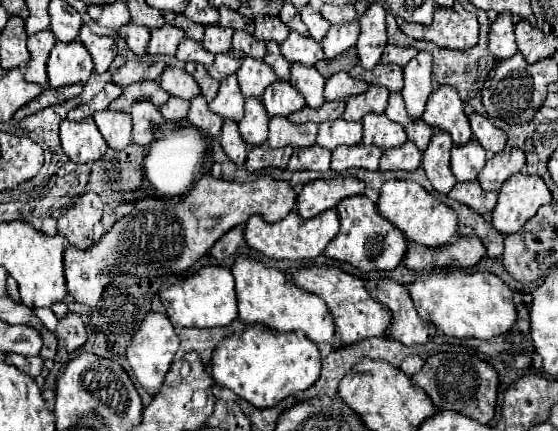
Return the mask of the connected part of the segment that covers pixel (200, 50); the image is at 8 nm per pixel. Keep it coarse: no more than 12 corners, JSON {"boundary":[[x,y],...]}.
{"boundary":[[185,37],[175,55],[179,61],[213,65],[215,55],[199,41]]}

